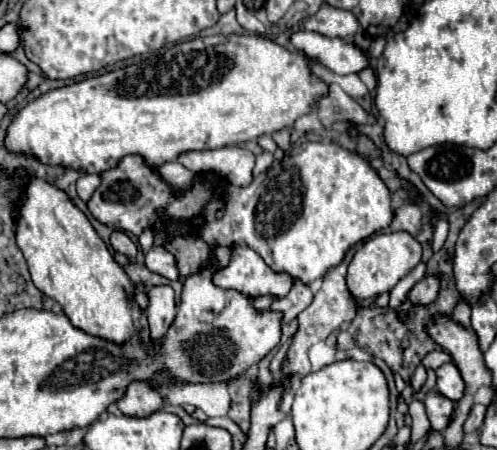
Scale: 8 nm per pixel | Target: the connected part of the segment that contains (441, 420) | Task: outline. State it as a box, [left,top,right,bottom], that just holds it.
[424,391,454,431]

